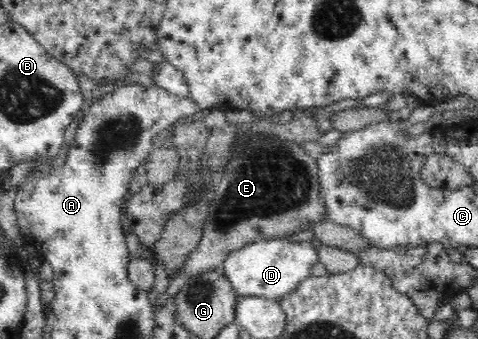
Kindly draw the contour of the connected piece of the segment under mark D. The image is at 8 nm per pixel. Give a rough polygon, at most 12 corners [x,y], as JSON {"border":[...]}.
{"border":[[261,238],[221,270],[237,295],[279,301],[311,276],[309,241]]}

